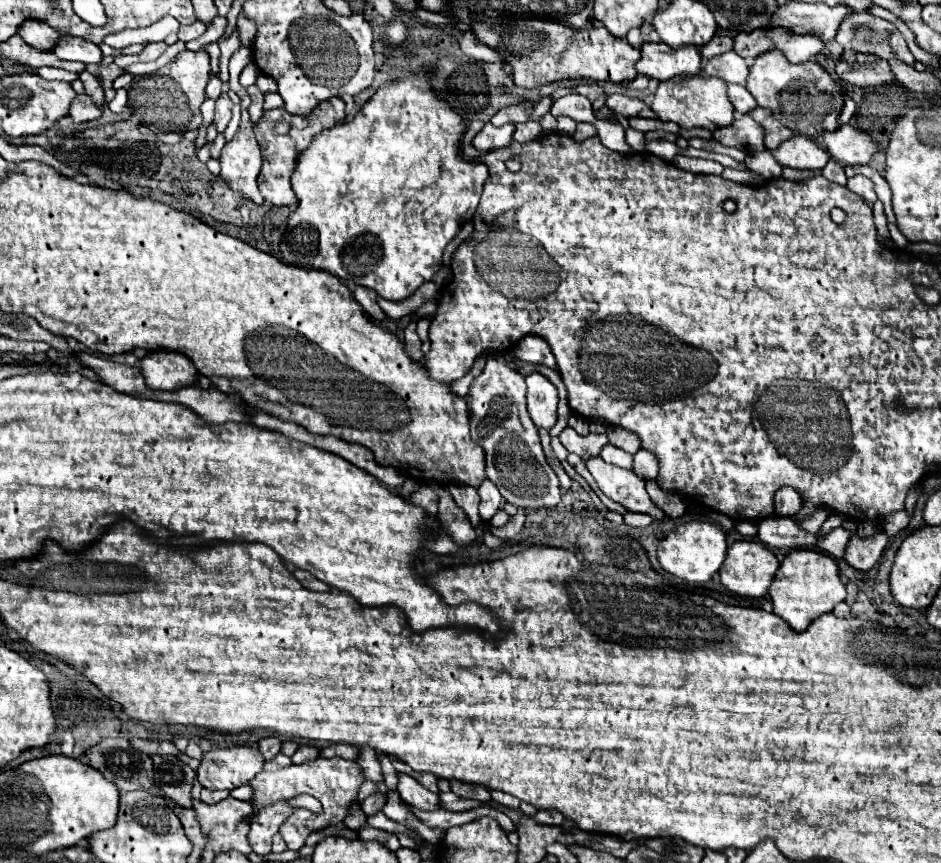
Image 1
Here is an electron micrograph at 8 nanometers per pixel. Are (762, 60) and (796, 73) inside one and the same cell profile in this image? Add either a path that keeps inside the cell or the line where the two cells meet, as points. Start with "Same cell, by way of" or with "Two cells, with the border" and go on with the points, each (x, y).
Same cell, by way of (776, 72)

